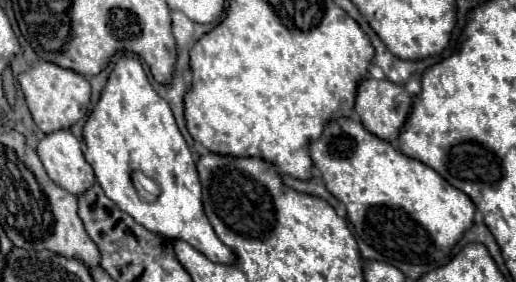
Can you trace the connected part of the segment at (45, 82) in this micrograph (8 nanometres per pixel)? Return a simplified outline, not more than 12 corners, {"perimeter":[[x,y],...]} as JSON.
{"perimeter":[[37,61],[19,87],[43,133],[87,115],[89,81]]}

